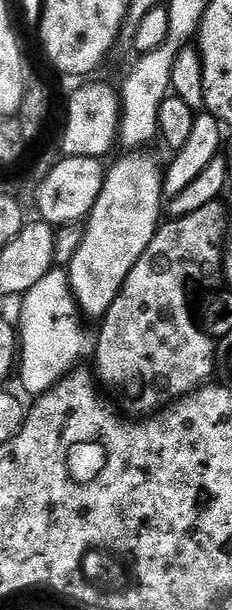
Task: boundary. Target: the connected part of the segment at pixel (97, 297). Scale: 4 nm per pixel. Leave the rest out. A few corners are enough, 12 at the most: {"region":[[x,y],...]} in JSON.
{"region":[[126,153],[67,263],[79,314],[114,305],[162,216],[161,164]]}

